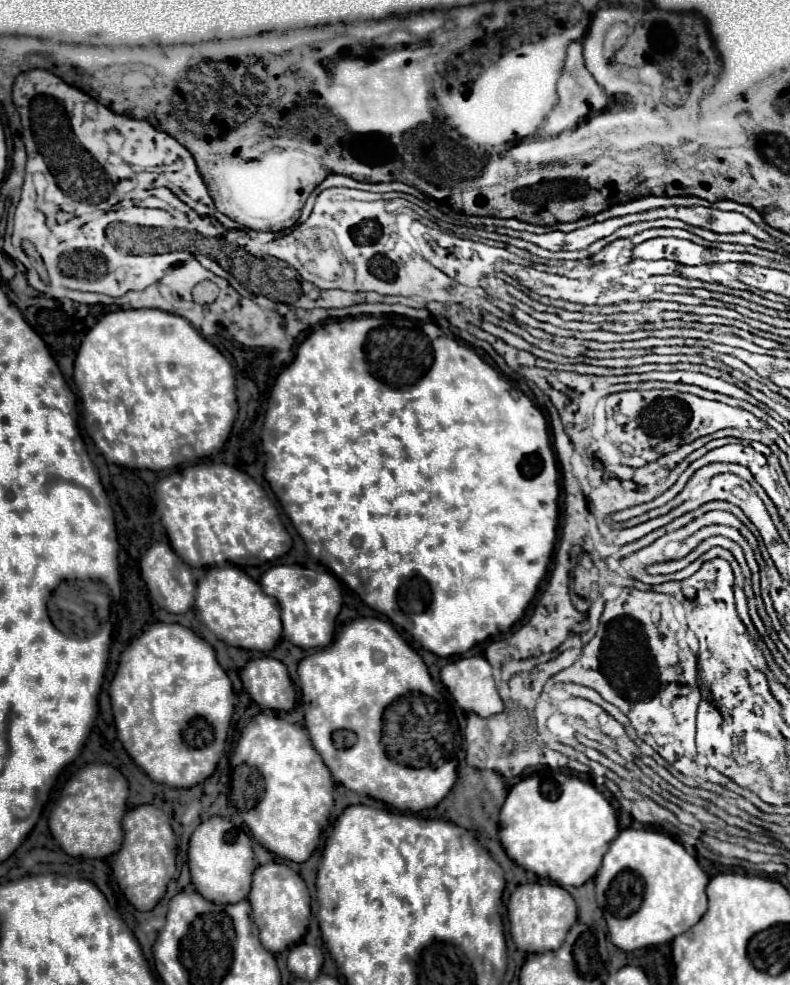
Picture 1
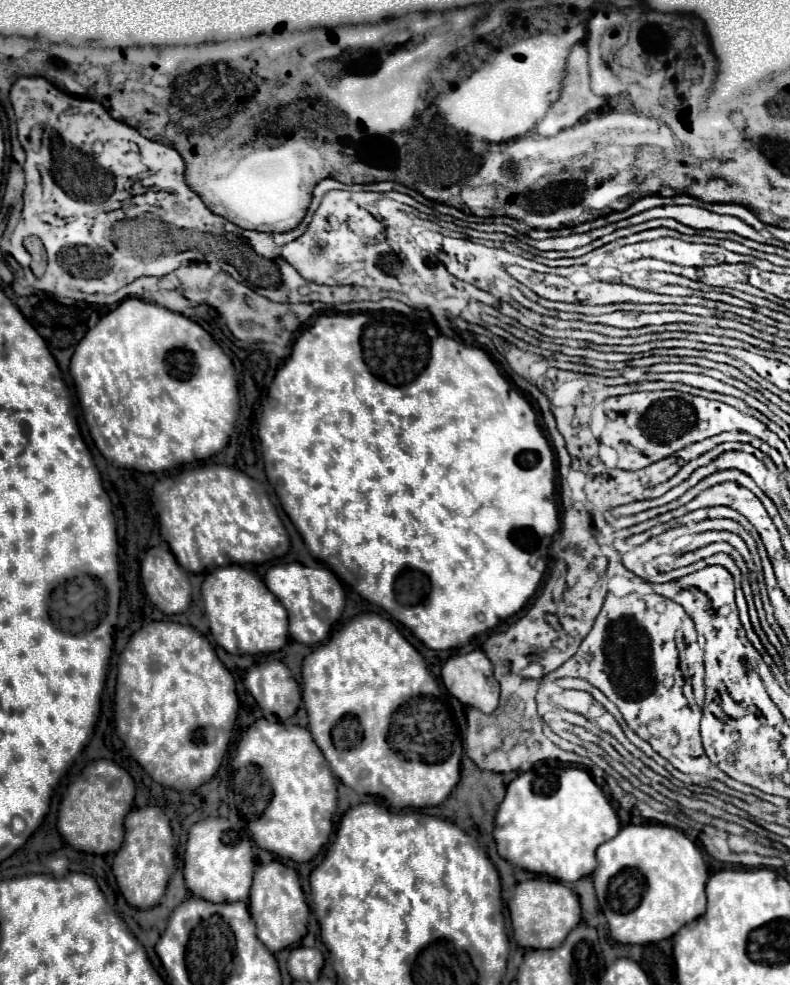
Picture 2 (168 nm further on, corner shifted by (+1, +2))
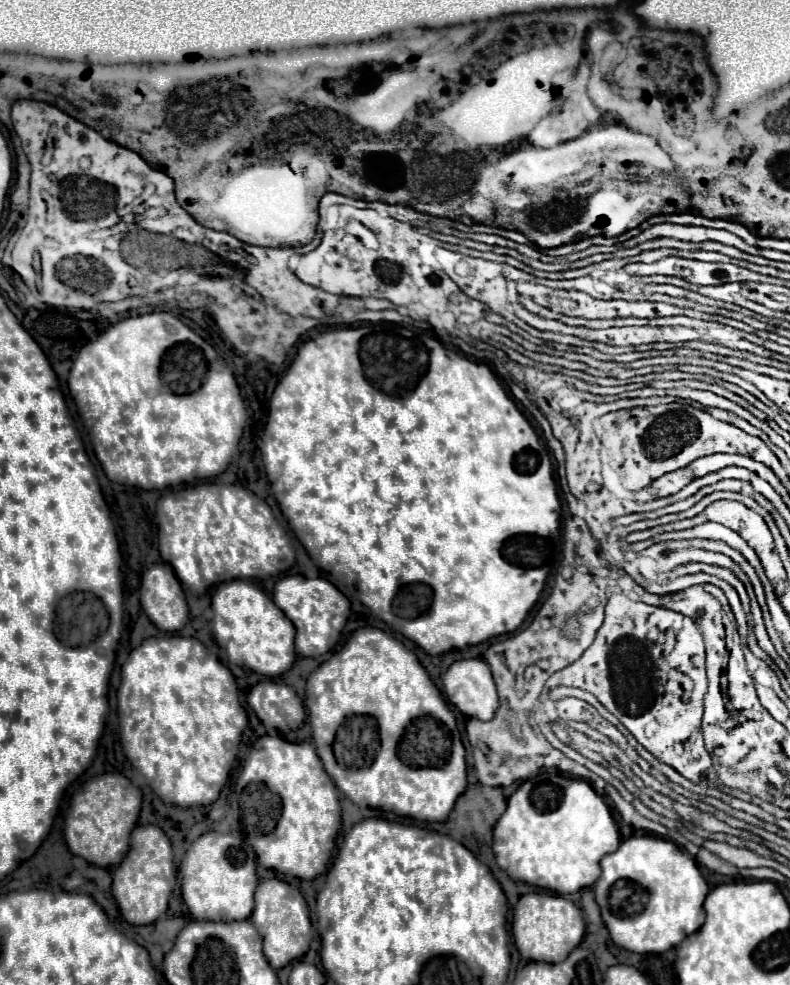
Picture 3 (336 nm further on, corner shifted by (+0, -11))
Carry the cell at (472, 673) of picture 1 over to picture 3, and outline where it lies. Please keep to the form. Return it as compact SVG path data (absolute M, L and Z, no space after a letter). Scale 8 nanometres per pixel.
M480 658L454 662L442 678L448 700L466 716L478 720L494 718L498 694L488 664Z

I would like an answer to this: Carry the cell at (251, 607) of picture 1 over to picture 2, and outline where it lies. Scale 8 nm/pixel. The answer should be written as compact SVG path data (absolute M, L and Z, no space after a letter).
M227 565L209 573L201 585L201 595L211 633L225 651L235 655L263 655L281 651L289 641L287 609L269 593L261 577L241 565Z

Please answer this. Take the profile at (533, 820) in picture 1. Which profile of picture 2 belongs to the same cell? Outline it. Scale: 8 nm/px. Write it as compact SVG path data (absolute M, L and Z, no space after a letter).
M537 765L531 771L521 773L507 785L507 795L495 815L493 837L497 841L499 855L507 859L511 865L517 865L533 873L549 875L557 881L577 881L593 873L593 869L597 867L597 847L613 839L619 833L619 829L621 825L616 811L585 769Z

